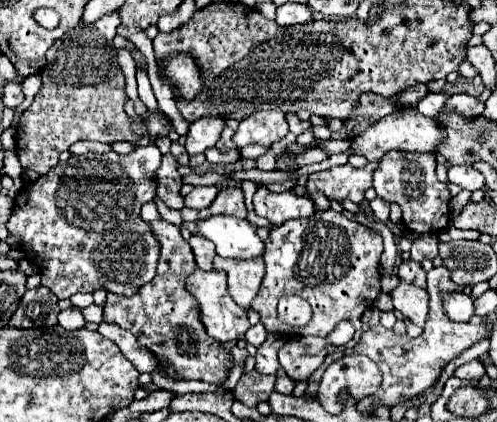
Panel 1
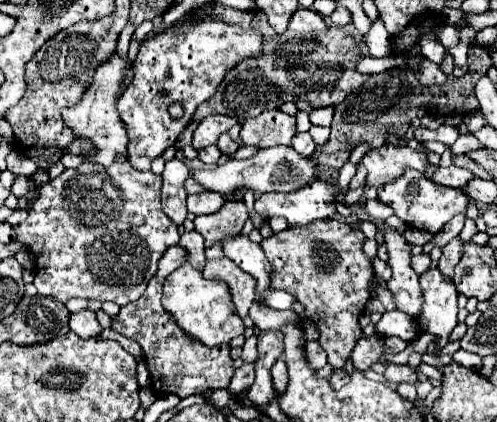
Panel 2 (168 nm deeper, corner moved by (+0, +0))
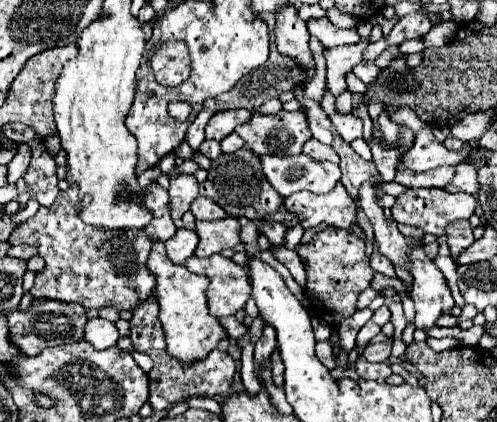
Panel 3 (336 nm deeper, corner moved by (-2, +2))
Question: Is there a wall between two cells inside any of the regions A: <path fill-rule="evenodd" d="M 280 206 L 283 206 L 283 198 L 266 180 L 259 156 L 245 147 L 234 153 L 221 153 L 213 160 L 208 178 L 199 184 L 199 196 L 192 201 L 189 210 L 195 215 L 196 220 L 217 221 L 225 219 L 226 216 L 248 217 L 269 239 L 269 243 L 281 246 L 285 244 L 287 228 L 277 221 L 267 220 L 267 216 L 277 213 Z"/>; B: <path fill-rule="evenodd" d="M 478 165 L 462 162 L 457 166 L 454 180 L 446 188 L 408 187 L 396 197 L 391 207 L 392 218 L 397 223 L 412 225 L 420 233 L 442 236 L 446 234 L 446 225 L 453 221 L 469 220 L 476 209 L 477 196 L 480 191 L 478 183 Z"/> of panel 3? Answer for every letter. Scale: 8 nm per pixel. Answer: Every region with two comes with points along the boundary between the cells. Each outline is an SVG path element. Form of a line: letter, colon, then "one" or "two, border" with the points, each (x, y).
A: two, border (199, 196), (215, 200), (227, 215)
B: two, border (444, 188), (449, 192), (469, 192), (475, 197)

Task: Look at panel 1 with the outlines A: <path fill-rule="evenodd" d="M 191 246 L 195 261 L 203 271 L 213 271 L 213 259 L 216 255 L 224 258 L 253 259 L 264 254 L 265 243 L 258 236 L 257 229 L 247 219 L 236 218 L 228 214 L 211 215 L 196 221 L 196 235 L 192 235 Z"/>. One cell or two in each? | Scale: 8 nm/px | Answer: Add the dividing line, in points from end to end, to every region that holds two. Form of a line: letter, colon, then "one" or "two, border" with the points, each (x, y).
A: two, border (195, 235), (207, 238), (214, 245), (217, 254)

